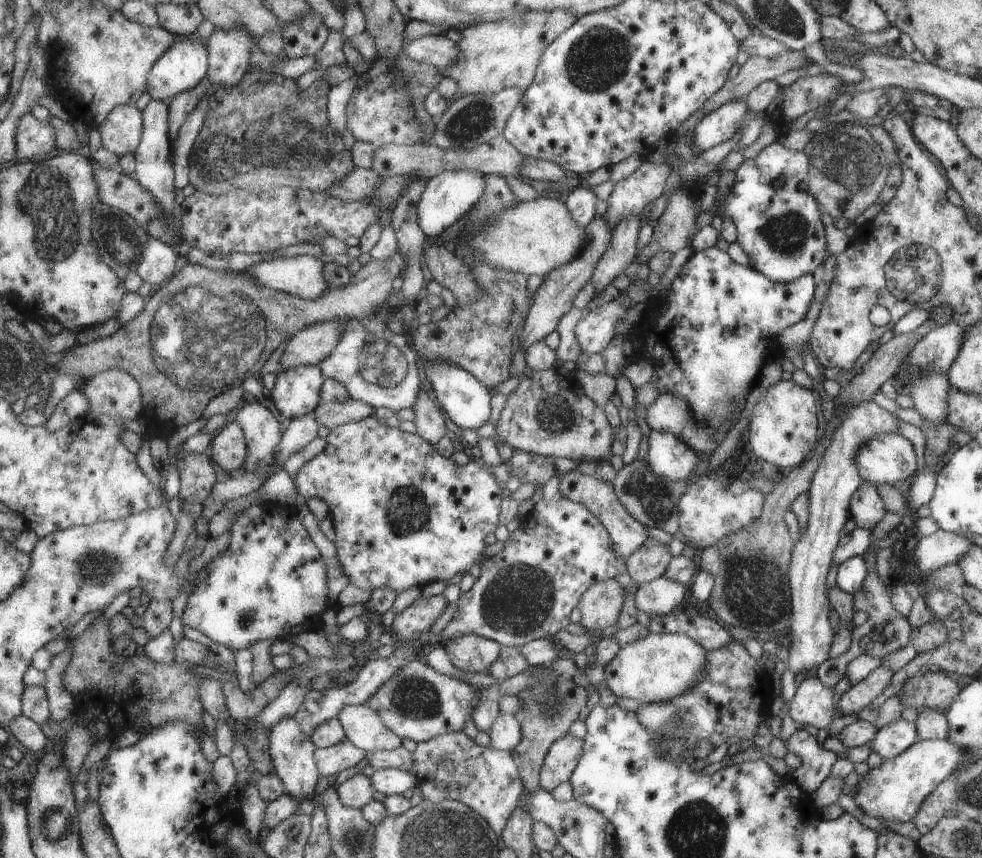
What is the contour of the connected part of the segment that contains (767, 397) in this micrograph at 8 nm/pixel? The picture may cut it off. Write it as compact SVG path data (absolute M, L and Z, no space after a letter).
M781 380L763 394L749 422L749 438L756 454L768 463L789 469L807 460L820 441L822 421L813 390L797 385L793 380Z

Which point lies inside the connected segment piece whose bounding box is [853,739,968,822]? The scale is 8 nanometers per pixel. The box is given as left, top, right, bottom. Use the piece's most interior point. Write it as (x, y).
(894, 791)

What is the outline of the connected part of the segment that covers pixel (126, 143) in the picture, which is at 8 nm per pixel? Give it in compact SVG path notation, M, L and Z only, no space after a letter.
M131 104L117 106L108 120L99 126L99 129L103 134L104 148L108 151L115 153L120 158L135 153L139 142L142 140L143 111Z

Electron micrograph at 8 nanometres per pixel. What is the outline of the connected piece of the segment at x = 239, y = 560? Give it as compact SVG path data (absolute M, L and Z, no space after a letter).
M267 503L249 506L236 516L229 530L231 536L228 547L210 560L206 581L198 585L188 597L186 609L181 616L184 625L200 630L233 652L248 649L258 640L306 632L320 622L320 614L328 608L326 568L318 548L302 524L301 509L297 506L292 509L293 520L282 518L286 514L278 504L270 506Z

